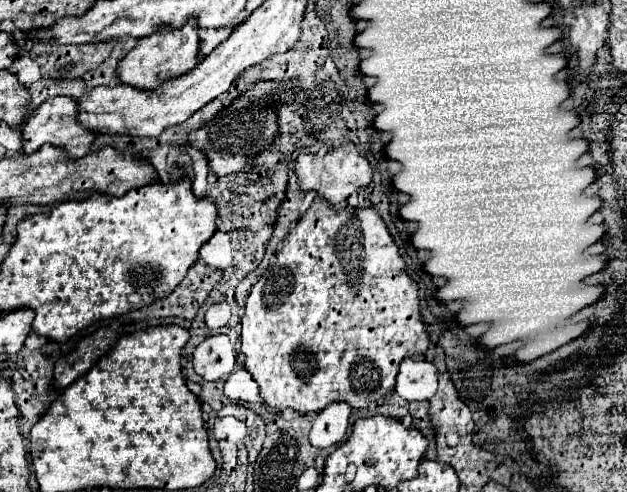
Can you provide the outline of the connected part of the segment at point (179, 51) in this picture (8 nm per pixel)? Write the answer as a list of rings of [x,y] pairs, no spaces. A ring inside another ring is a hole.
[[[190,18],[182,28],[160,28],[150,36],[138,38],[136,46],[120,60],[118,76],[122,84],[130,84],[140,90],[156,88],[160,82],[180,76],[198,64],[200,38],[198,38],[198,20]]]

